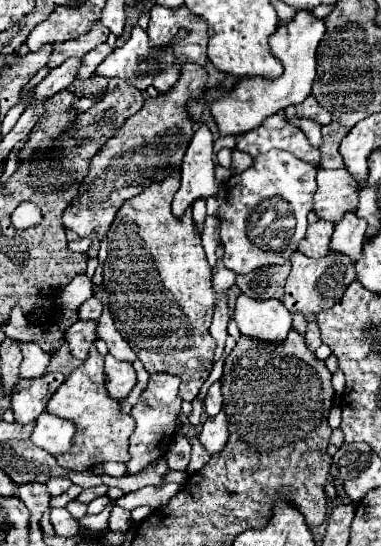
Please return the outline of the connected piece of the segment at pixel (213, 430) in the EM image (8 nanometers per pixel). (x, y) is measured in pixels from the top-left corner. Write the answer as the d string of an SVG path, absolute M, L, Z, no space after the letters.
M221 409L221 413L217 413L215 417L209 417L203 423L199 441L213 455L213 453L219 453L219 449L223 449L223 445L227 443L227 437L229 437L229 421L225 415L225 409Z

